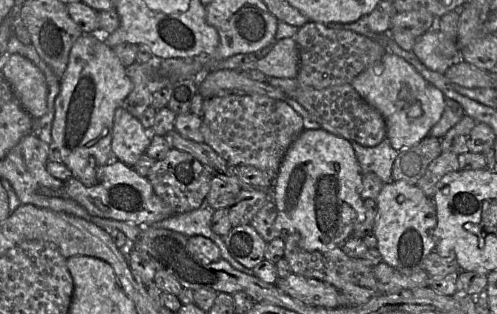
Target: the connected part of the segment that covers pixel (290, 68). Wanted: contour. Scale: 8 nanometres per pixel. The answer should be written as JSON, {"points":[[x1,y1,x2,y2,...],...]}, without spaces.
{"points":[[294,38,275,41,270,52,253,66,266,76,296,78,299,70,299,49]]}

